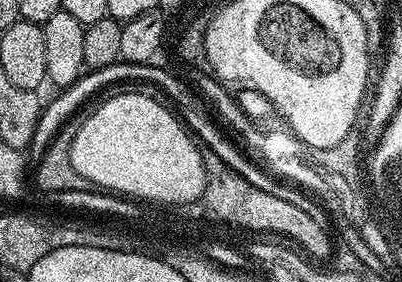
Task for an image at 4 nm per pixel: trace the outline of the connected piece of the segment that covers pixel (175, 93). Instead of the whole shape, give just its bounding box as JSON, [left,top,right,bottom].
[99,61,319,220]

